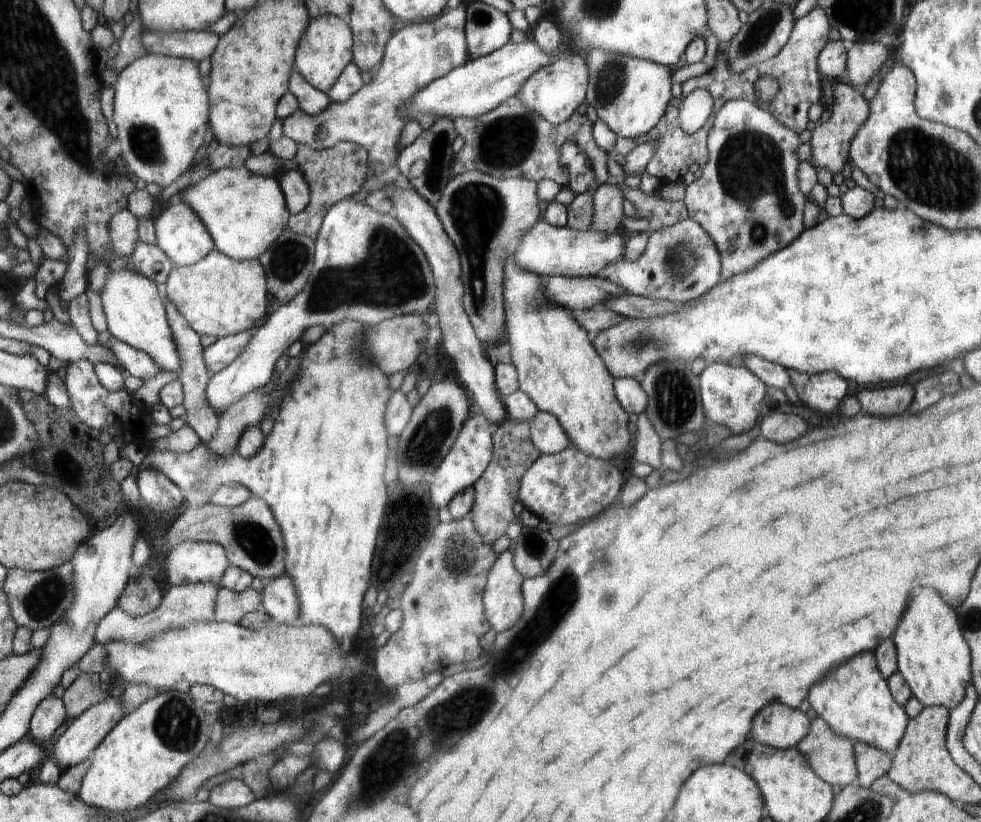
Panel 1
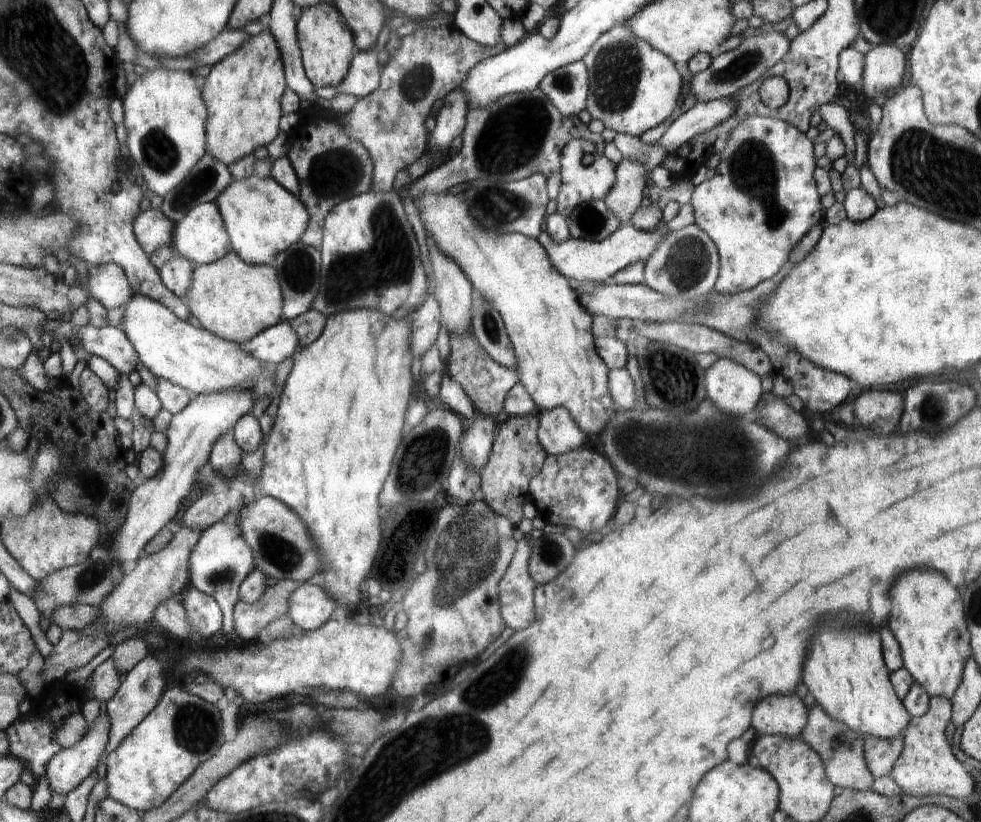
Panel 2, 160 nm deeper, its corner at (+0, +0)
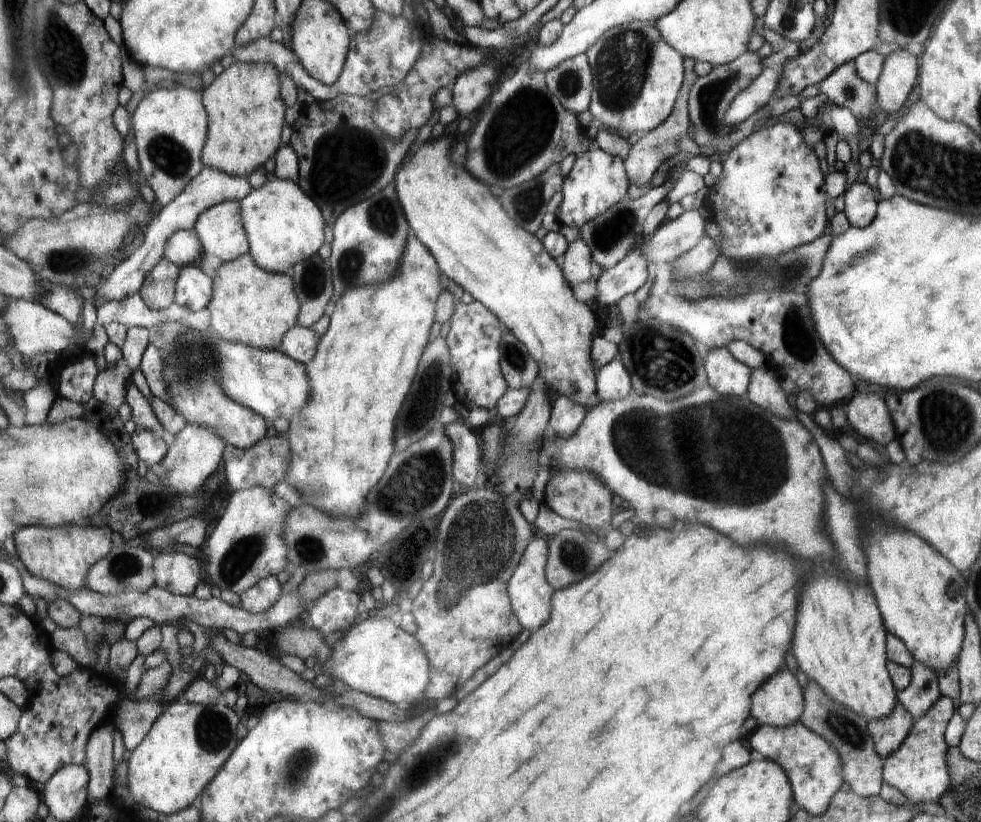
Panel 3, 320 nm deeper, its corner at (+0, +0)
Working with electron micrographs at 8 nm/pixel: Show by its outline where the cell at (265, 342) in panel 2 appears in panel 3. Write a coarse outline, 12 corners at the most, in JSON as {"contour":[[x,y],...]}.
{"contour":[[296,325],[283,336],[280,351],[306,364],[315,357],[320,337]]}

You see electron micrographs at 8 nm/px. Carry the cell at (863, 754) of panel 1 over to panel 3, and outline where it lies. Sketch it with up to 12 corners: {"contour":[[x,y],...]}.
{"contour":[[898,700],[890,717],[869,720],[875,750],[885,759],[900,749],[914,718]]}

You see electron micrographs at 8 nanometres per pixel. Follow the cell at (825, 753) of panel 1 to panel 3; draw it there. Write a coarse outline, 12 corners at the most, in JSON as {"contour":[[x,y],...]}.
{"contour":[[803,680],[804,726],[839,751],[864,798],[882,792],[884,758],[868,720]]}

